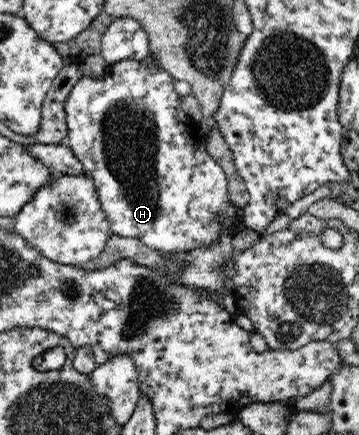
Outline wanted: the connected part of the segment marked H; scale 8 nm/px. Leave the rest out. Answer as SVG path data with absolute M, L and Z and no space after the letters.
M147 57L145 60L124 60L116 65L109 66L101 78L82 76L72 86L72 92L66 100L66 126L70 139L69 147L74 151L74 156L82 162L86 173L93 179L97 194L101 202L101 209L110 221L110 228L114 235L137 238L148 248L163 254L180 254L190 252L194 248L212 246L224 234L224 228L234 228L236 222L243 222L243 212L239 206L229 200L228 183L224 169L210 156L205 143L205 134L201 125L190 119L180 108L181 96L173 88L174 78L162 67L156 67L155 58Z

